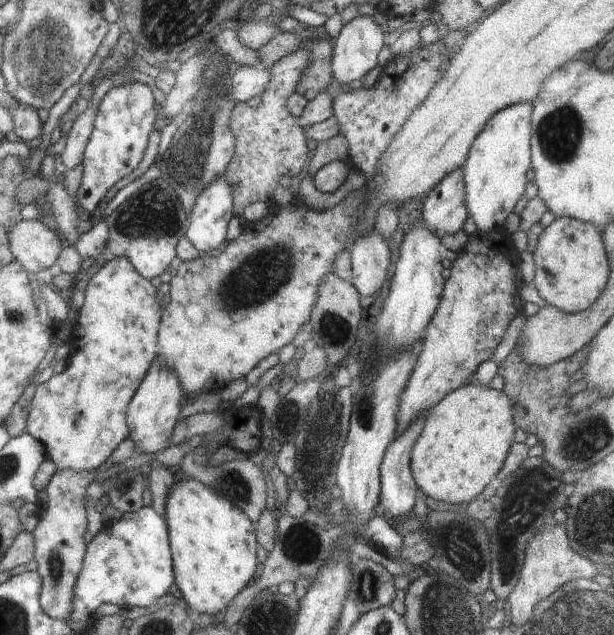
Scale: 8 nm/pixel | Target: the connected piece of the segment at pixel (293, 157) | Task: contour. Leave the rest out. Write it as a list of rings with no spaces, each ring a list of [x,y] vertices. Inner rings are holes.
[[[306,32],[302,37],[302,45],[300,49],[293,54],[281,58],[274,63],[268,83],[261,96],[261,104],[251,107],[246,103],[236,104],[229,117],[229,126],[235,137],[235,152],[228,164],[226,170],[226,181],[233,189],[233,215],[242,216],[242,213],[248,205],[255,201],[268,201],[274,194],[274,190],[278,187],[278,180],[282,175],[288,175],[291,178],[296,177],[304,163],[308,161],[307,139],[305,137],[304,128],[299,124],[300,119],[294,117],[287,108],[288,96],[295,91],[296,81],[298,77],[305,71],[305,67],[309,64],[309,48],[307,43],[310,41],[310,33]]]

